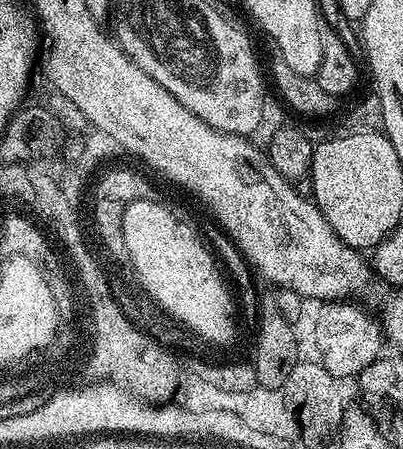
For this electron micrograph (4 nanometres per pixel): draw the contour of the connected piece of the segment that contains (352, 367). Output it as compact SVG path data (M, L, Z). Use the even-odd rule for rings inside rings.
M323 303L315 317L315 345L319 348L318 360L336 379L358 378L362 369L379 360L384 352L385 338L374 316L371 317L355 303Z

